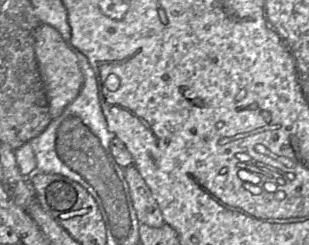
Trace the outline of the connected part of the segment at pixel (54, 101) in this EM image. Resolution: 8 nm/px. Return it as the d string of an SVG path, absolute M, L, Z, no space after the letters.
M41 23L35 30L34 52L47 96L49 114L51 119L55 119L78 96L83 85L83 73L75 53L59 32L48 24Z

